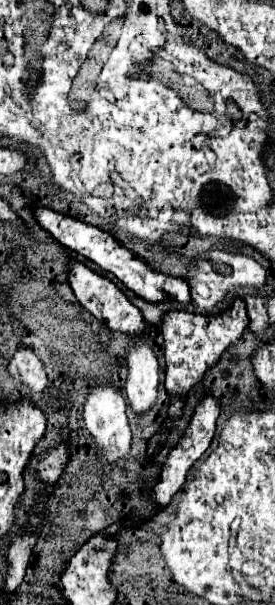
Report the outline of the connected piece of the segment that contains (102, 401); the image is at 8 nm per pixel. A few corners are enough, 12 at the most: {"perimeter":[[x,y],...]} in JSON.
{"perimeter":[[113,384],[89,388],[83,418],[99,456],[131,450],[125,398]]}

